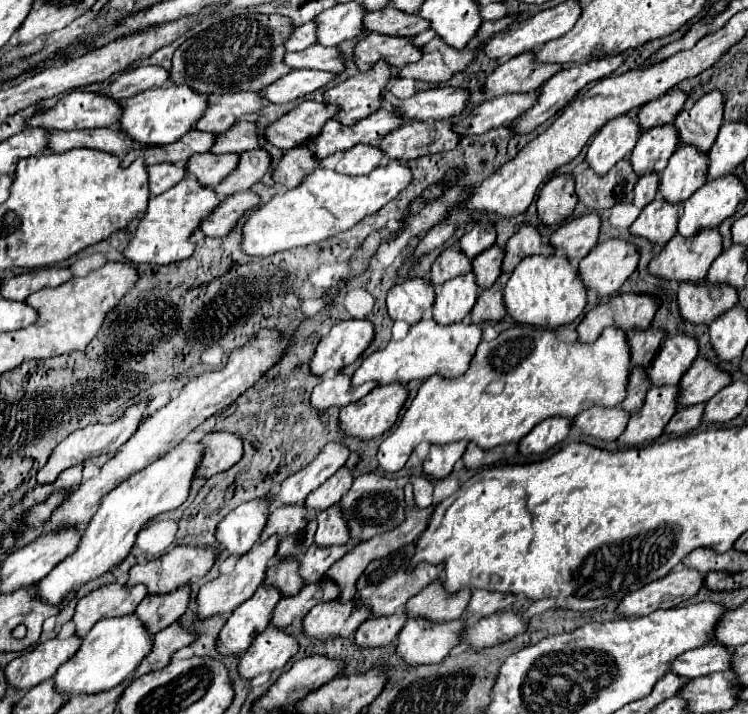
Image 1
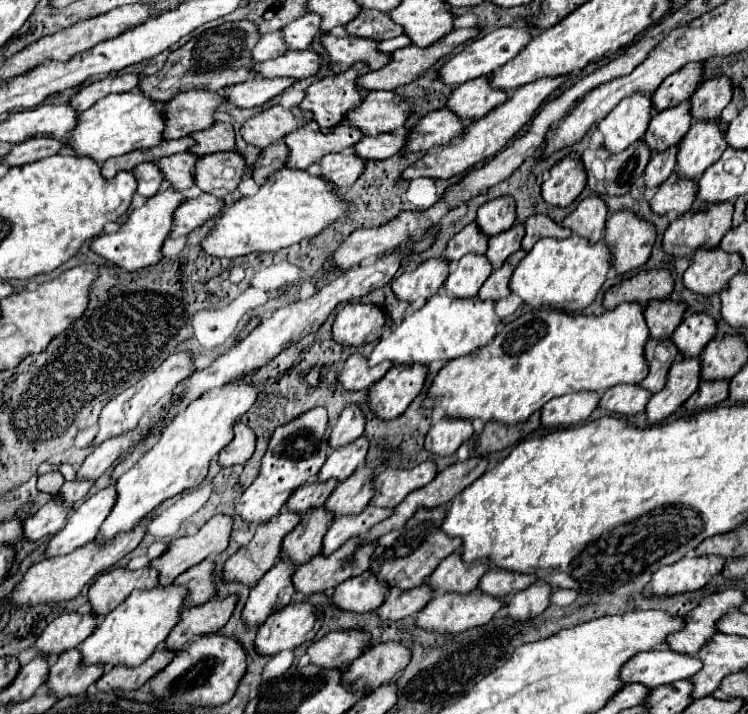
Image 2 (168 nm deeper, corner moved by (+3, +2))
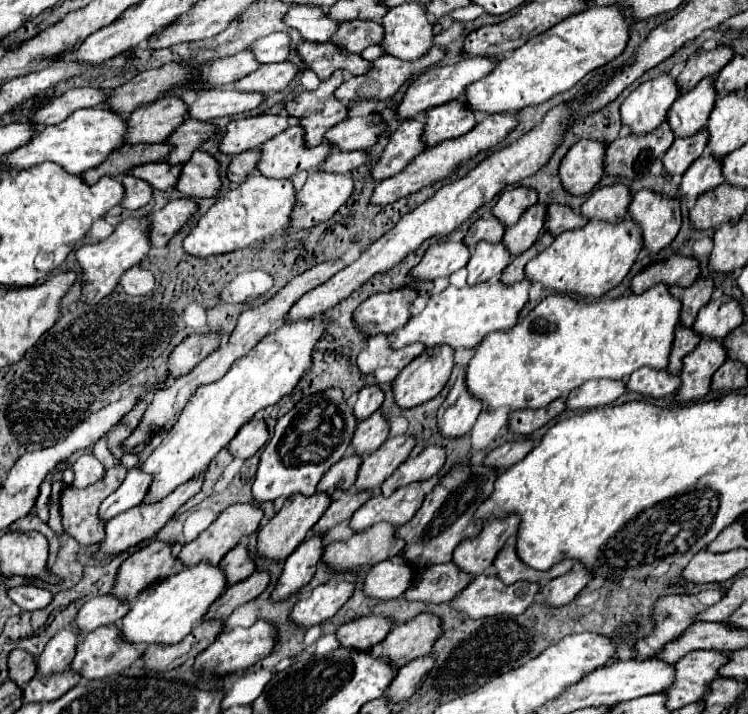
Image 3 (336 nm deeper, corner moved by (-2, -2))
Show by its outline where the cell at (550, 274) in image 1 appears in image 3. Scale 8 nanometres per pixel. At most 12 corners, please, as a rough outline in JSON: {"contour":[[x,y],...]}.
{"contour":[[630,216],[566,230],[526,264],[552,292],[600,298],[642,250]]}

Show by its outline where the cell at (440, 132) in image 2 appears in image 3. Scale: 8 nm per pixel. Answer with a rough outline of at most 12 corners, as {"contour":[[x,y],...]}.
{"contour":[[402,122],[390,134],[378,162],[376,182],[398,174],[420,150],[424,122]]}

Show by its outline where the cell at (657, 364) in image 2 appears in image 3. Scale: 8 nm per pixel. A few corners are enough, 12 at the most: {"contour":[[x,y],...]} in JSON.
{"contour":[[676,328],[668,370],[678,374],[682,358],[702,336],[692,328]]}

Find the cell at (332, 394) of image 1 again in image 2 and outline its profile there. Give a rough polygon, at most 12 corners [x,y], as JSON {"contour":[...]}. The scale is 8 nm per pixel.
{"contour":[[353,354],[337,372],[337,382],[357,392],[381,380],[393,364],[365,366]]}

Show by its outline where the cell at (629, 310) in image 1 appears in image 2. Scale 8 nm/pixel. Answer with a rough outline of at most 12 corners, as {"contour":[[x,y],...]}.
{"contour":[[667,270],[639,272],[603,296],[603,310],[623,302],[645,306],[673,290]]}

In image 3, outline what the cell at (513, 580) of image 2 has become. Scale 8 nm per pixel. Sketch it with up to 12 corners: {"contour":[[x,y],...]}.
{"contour":[[516,538],[498,552],[494,566],[504,584],[518,580],[548,584],[578,560],[560,560],[538,572],[516,554]]}

